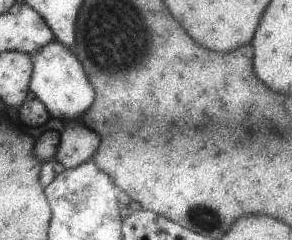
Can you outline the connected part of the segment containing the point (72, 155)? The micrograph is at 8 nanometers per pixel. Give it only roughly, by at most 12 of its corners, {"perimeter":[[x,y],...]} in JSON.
{"perimeter":[[59,121],[57,163],[92,158],[99,136],[81,121]]}

